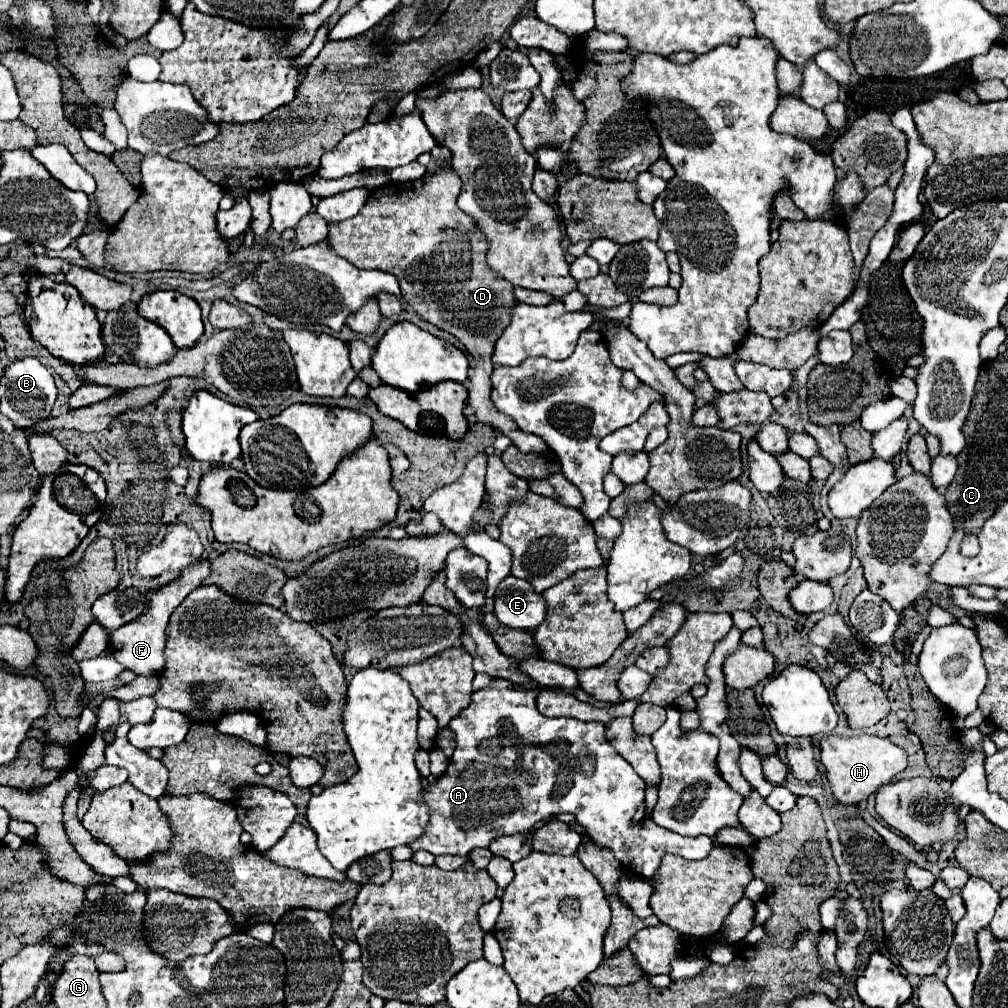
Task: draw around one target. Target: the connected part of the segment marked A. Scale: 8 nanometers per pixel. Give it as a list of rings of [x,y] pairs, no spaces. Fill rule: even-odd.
[[[495,677],[489,687],[473,693],[471,705],[453,717],[447,727],[455,733],[457,747],[449,761],[449,769],[435,783],[425,787],[425,803],[429,805],[431,819],[425,835],[417,839],[417,843],[411,843],[413,851],[423,849],[433,855],[469,855],[475,847],[489,847],[489,843],[501,835],[529,833],[535,823],[559,813],[571,813],[593,843],[613,850],[624,868],[645,879],[655,877],[661,859],[667,853],[683,859],[703,859],[713,849],[713,839],[706,835],[683,837],[658,826],[651,818],[633,824],[631,819],[637,811],[637,801],[645,799],[645,781],[621,755],[617,755],[617,751],[613,751],[613,747],[609,747],[609,743],[605,743],[605,727],[601,723],[541,715],[533,703],[533,689],[521,691],[515,683]]]

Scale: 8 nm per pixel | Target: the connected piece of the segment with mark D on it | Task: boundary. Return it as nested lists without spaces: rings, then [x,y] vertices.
[[[453,169],[441,175],[425,175],[411,183],[389,183],[371,193],[363,209],[347,221],[329,225],[329,243],[337,255],[349,259],[361,269],[381,269],[399,279],[401,293],[415,313],[431,325],[451,333],[469,355],[477,361],[473,377],[467,383],[469,405],[481,423],[489,423],[505,433],[523,453],[547,453],[541,437],[525,433],[495,409],[491,403],[491,373],[493,345],[509,325],[509,311],[517,303],[513,285],[489,271],[485,263],[485,235],[473,227],[473,219],[457,207],[461,181]]]

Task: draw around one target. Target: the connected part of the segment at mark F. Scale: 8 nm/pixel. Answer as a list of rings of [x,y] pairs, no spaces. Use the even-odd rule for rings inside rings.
[[[207,561],[193,563],[193,567],[189,567],[189,571],[183,571],[179,579],[171,581],[169,585],[165,585],[157,591],[149,591],[149,611],[141,619],[135,619],[133,623],[127,623],[125,627],[119,627],[117,631],[111,633],[113,647],[109,647],[107,655],[113,655],[125,669],[133,671],[135,675],[157,675],[159,671],[163,671],[163,667],[165,667],[165,657],[163,657],[165,627],[169,623],[169,615],[181,605],[181,601],[193,589],[197,589],[203,583],[203,579],[209,575],[209,571],[211,571],[211,565]]]

